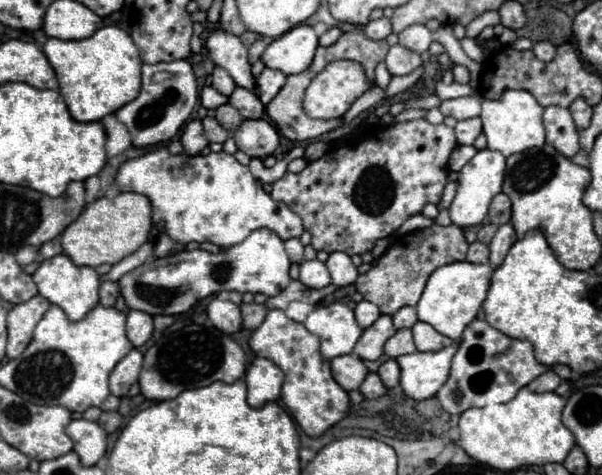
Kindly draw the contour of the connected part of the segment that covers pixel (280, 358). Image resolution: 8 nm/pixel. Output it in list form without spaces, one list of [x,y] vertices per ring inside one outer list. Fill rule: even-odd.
[[[271,310],[265,322],[253,332],[249,346],[257,356],[269,358],[285,372],[281,400],[309,438],[325,434],[333,424],[349,416],[351,410],[349,394],[333,380],[329,362],[319,356],[319,338],[305,330],[303,324],[289,320],[283,310]]]

